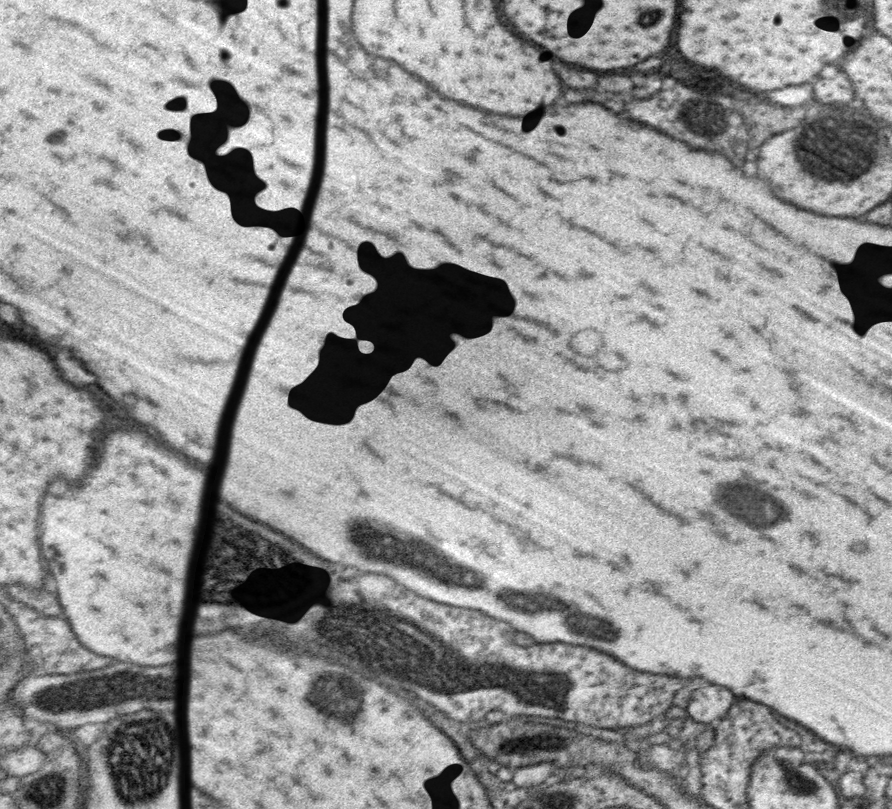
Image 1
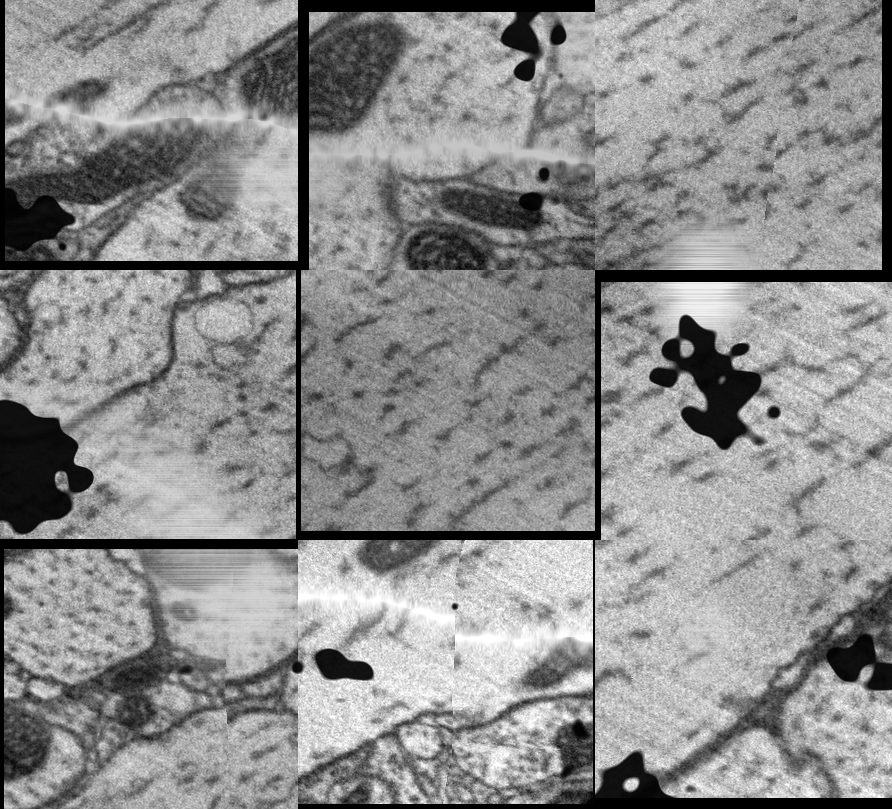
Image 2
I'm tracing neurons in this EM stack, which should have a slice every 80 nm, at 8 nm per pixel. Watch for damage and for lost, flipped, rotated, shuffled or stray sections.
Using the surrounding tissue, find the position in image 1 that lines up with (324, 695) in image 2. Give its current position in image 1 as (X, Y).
(807, 653)

